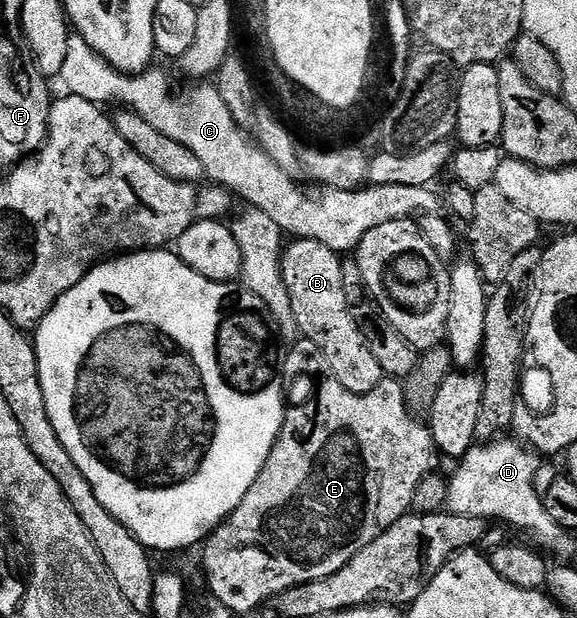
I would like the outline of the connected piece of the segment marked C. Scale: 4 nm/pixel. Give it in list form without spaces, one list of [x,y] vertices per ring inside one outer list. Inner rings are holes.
[[[77,35],[71,36],[68,43],[68,59],[64,59],[64,67],[60,74],[60,81],[66,84],[65,92],[72,97],[88,99],[88,103],[99,107],[114,104],[114,107],[131,109],[133,113],[138,114],[160,135],[168,135],[168,139],[176,139],[200,163],[204,163],[206,168],[206,177],[215,185],[221,185],[222,188],[230,190],[235,198],[243,197],[247,206],[255,209],[262,209],[282,229],[283,234],[289,235],[294,239],[303,241],[315,241],[324,243],[332,252],[339,255],[346,255],[346,252],[357,250],[360,239],[372,231],[372,227],[380,227],[380,223],[389,221],[405,221],[407,219],[417,218],[424,213],[435,212],[440,205],[440,197],[433,192],[430,187],[380,187],[379,185],[370,185],[354,191],[340,191],[339,189],[323,188],[321,191],[315,191],[313,188],[305,189],[302,185],[294,182],[295,178],[289,173],[285,173],[280,167],[276,167],[273,161],[263,149],[259,149],[257,144],[244,132],[244,129],[233,121],[233,117],[224,105],[224,100],[218,94],[215,86],[210,83],[198,83],[195,89],[190,89],[187,93],[182,93],[177,97],[174,89],[170,86],[170,77],[162,69],[151,67],[145,73],[128,74],[121,73],[116,67],[112,67],[105,61],[100,54],[92,51],[88,43]]]

